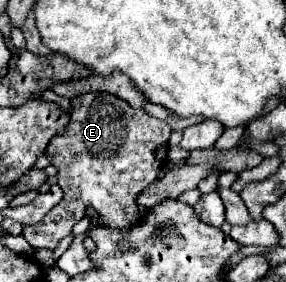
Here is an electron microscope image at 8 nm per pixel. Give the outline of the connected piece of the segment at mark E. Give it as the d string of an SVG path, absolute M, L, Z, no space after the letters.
M103 92L81 94L71 100L71 106L73 106L73 114L69 126L65 128L63 134L57 134L47 148L47 154L53 158L51 164L59 168L57 178L63 190L63 202L55 206L39 224L23 228L23 238L33 248L55 250L59 240L71 234L71 228L83 218L87 206L91 206L95 212L99 212L105 218L105 228L109 230L123 230L123 228L137 226L143 218L143 212L137 208L135 196L141 192L141 188L149 186L157 178L157 172L167 160L171 126L165 120L157 120L149 116L145 110L133 110L125 100Z

